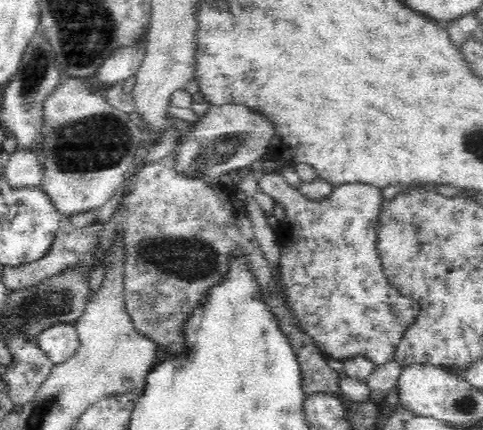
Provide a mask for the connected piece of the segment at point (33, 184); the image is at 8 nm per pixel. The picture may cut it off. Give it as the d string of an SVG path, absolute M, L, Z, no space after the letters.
M17 149L9 158L5 174L10 187L14 189L42 189L43 163L34 151Z

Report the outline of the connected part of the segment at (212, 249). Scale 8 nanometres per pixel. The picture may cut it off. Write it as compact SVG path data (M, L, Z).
M177 149L172 150L169 154L164 156L159 161L150 163L149 166L142 166L140 172L136 175L136 178L132 180L132 186L130 191L125 195L124 199L118 206L115 208L115 211L111 214L107 221L101 221L99 219L95 219L92 224L83 228L68 228L66 232L64 230L57 230L57 235L55 236L54 242L51 244L50 250L37 261L32 261L32 264L24 264L22 266L18 266L18 268L11 268L10 266L4 267L4 276L3 284L6 287L10 288L10 290L16 289L26 289L30 287L34 287L34 284L39 284L42 279L50 276L56 276L56 274L60 274L60 272L64 272L64 270L70 270L70 268L76 268L76 266L85 266L89 272L92 272L92 268L95 266L95 262L104 262L104 269L110 268L111 259L111 250L117 245L118 241L122 241L124 243L124 304L126 305L126 311L130 317L132 317L132 324L134 325L134 329L140 333L140 335L144 335L148 337L148 339L153 340L158 348L162 348L162 350L166 350L171 355L180 355L186 349L185 340L182 339L182 330L181 324L185 323L186 316L198 306L198 302L202 302L204 298L206 298L206 294L208 294L208 288L212 288L214 284L218 284L222 278L224 278L224 274L229 270L229 259L234 252L241 252L241 254L245 254L245 258L248 259L248 263L250 263L250 271L255 274L259 285L261 286L261 295L262 298L271 308L273 308L274 319L278 321L279 326L281 326L281 330L283 330L283 334L289 338L289 342L291 346L293 346L293 351L297 354L297 362L299 363L299 368L301 368L301 387L303 388L303 392L306 395L316 394L318 392L330 392L334 394L339 394L339 396L343 396L343 392L339 387L339 372L336 372L328 365L328 358L325 354L315 345L313 340L306 333L300 333L296 327L294 327L294 323L292 323L292 316L290 315L290 311L286 310L286 301L284 301L284 297L282 297L282 293L280 293L280 289L278 289L278 284L272 278L272 272L270 270L270 266L268 266L268 262L266 262L266 258L264 257L264 253L260 248L260 244L258 240L256 240L256 236L254 236L254 232L252 231L252 226L250 226L250 220L248 220L248 211L244 208L244 228L238 228L238 214L236 214L236 204L232 204L234 200L236 200L236 192L228 186L224 184L211 184L204 182L202 179L192 179L186 172L180 172L179 170L175 170L175 164L177 163Z

